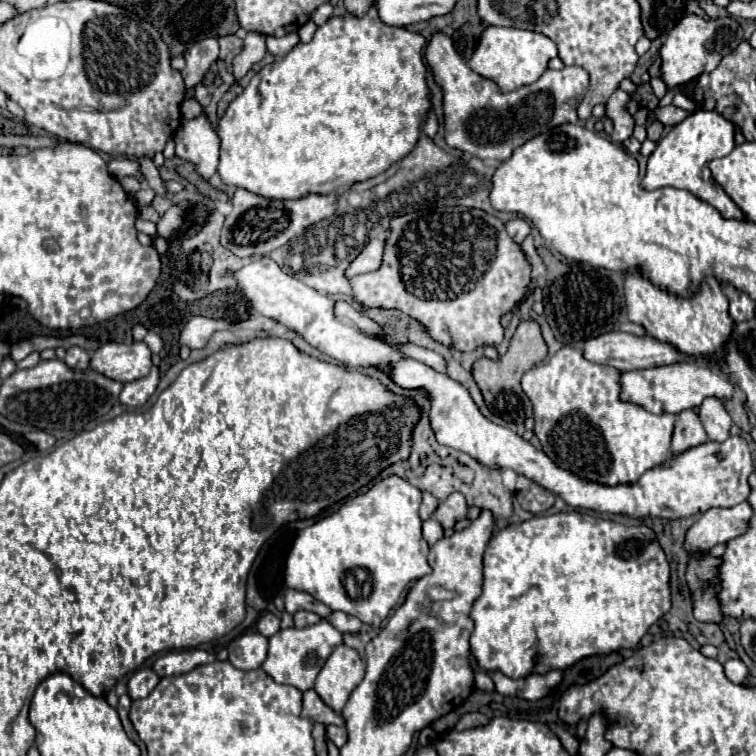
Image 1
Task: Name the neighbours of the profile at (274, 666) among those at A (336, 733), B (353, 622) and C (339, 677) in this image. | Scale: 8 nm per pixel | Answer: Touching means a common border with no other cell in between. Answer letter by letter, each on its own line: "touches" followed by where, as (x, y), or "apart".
A: apart
B: touches (333, 625)
C: touches (325, 663)

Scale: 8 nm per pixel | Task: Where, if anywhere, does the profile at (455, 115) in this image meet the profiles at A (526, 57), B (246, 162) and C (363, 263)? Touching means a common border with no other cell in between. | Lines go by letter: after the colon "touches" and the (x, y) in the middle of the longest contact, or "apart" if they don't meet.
A: touches (496, 84)
B: touches (424, 50)
C: apart

